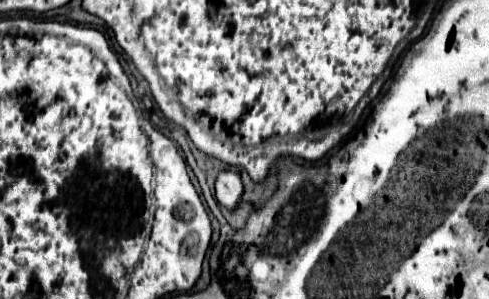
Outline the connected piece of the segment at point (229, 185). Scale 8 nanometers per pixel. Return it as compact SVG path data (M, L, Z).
M233 171L219 173L217 183L215 183L215 197L217 197L219 205L229 209L229 211L235 211L239 201L241 201L241 195L243 195L241 177Z

